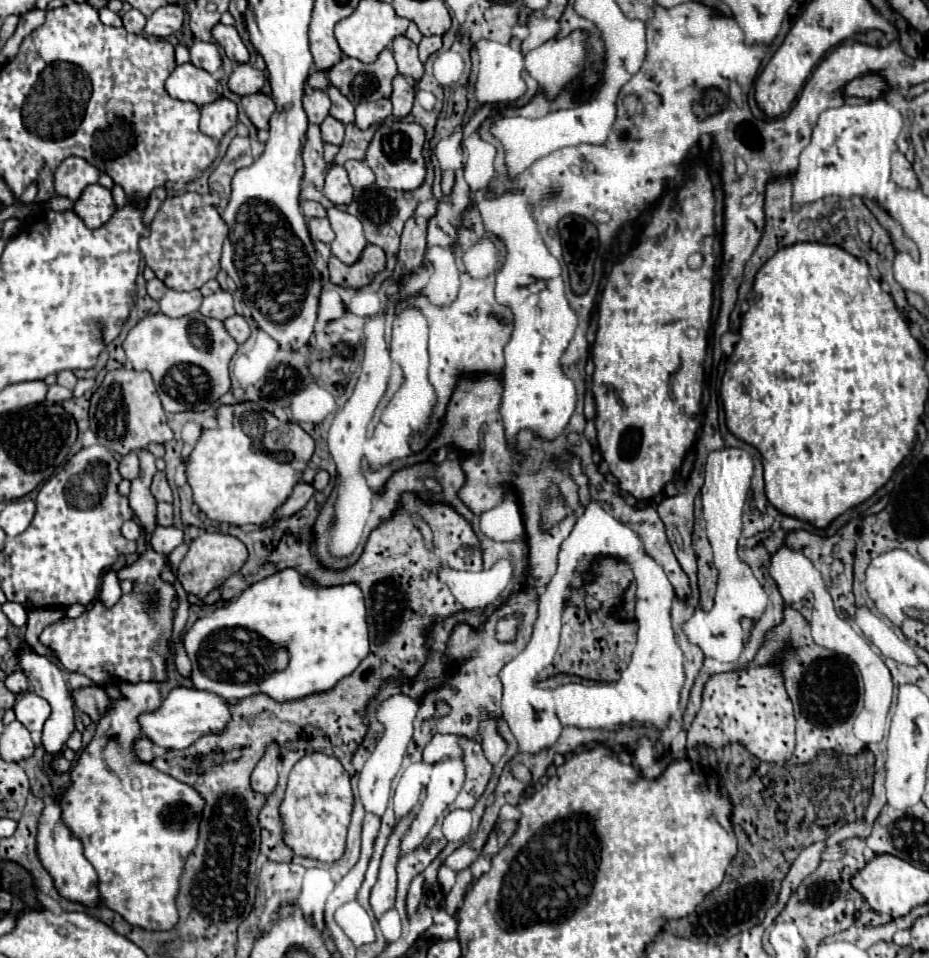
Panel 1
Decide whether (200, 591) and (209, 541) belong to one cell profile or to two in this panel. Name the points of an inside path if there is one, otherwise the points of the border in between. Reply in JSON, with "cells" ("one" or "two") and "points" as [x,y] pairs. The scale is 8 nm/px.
{"cells":"one","points":[[204,574]]}

